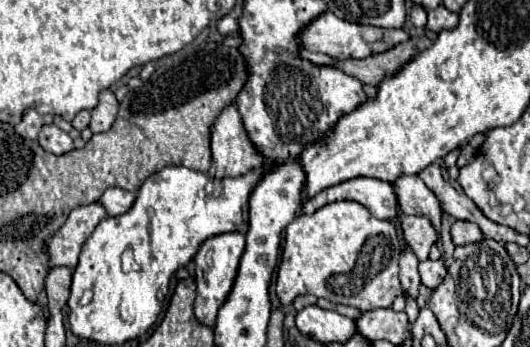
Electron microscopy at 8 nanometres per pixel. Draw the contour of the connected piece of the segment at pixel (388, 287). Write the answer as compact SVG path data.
M333 202L311 216L299 214L285 230L277 296L283 304L291 304L299 294L313 294L359 310L391 308L393 300L403 294L397 268L401 244L399 232L389 220L375 218L357 202Z

